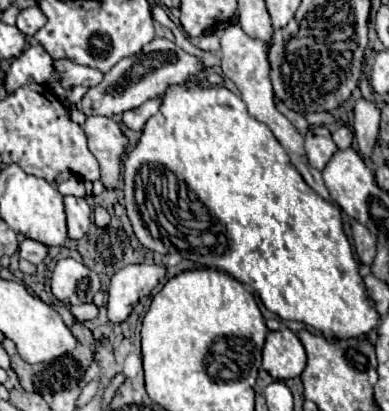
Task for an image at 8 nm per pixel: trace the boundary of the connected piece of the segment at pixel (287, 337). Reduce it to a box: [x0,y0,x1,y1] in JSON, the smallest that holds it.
[263,326,307,380]

